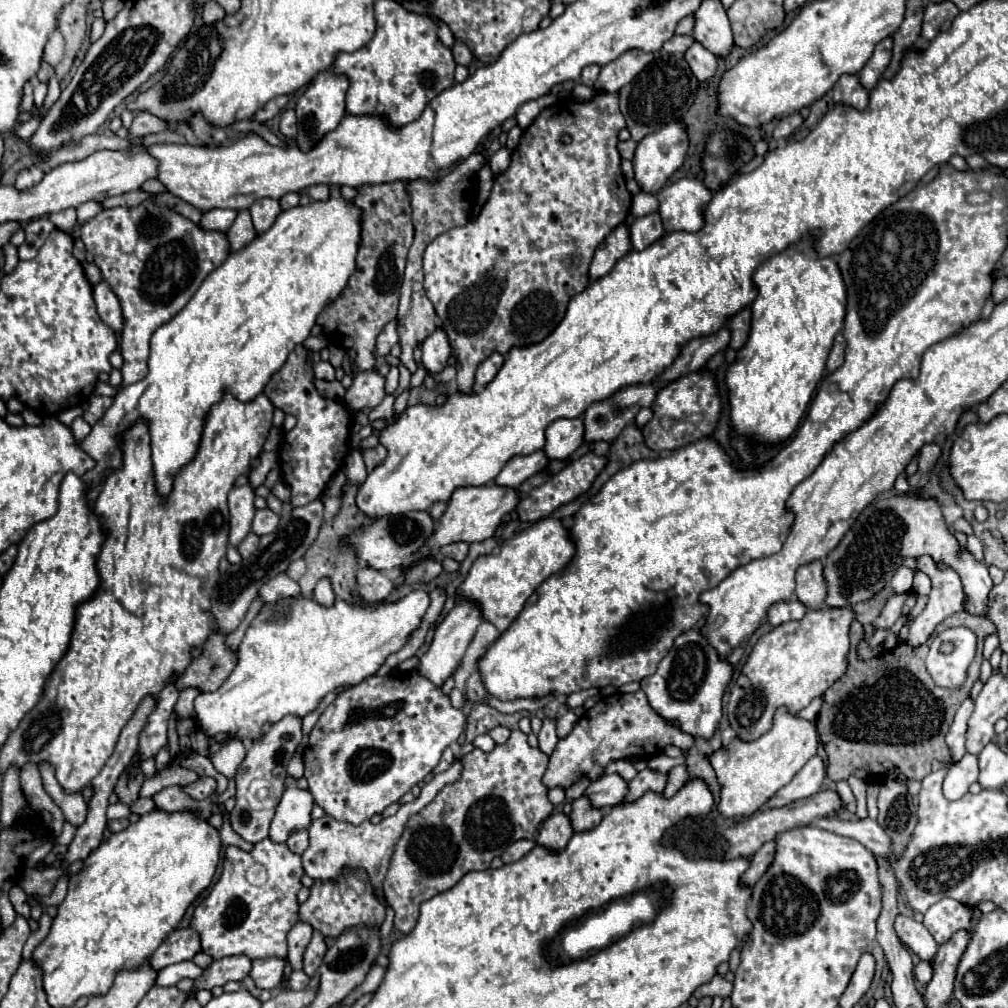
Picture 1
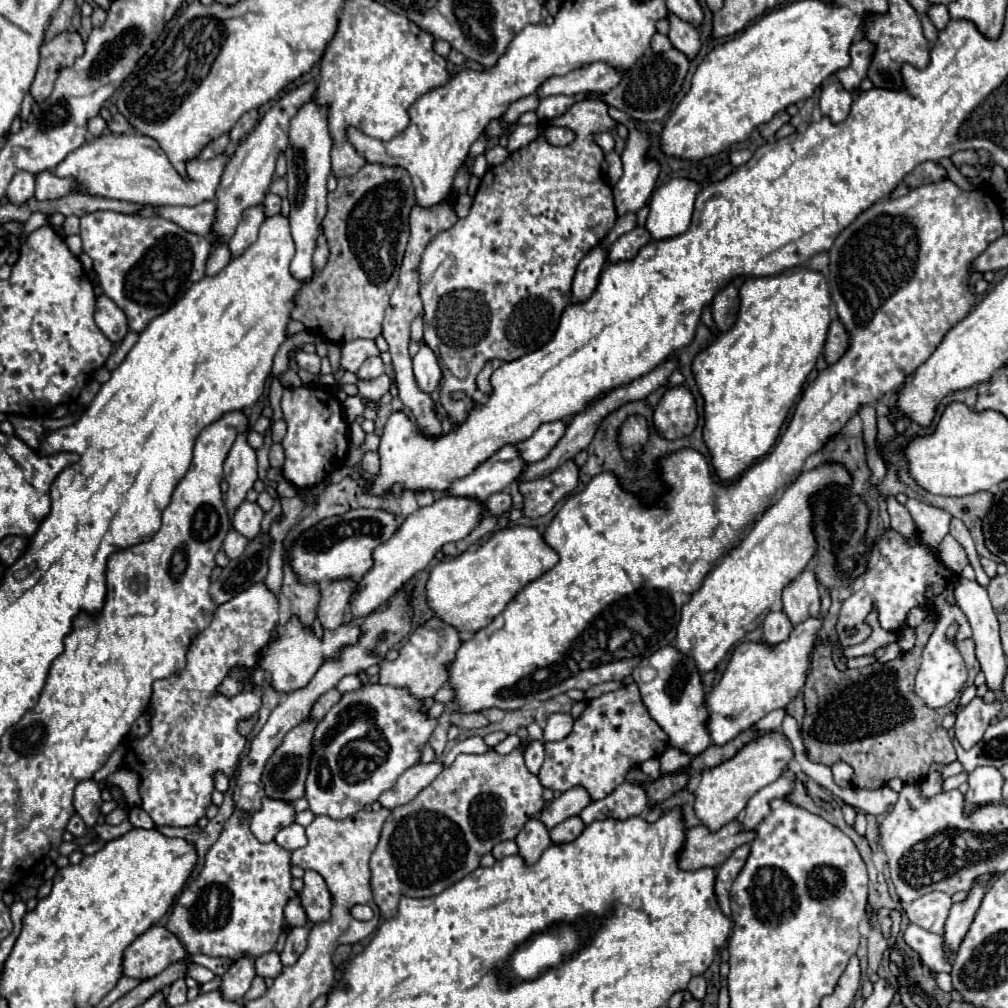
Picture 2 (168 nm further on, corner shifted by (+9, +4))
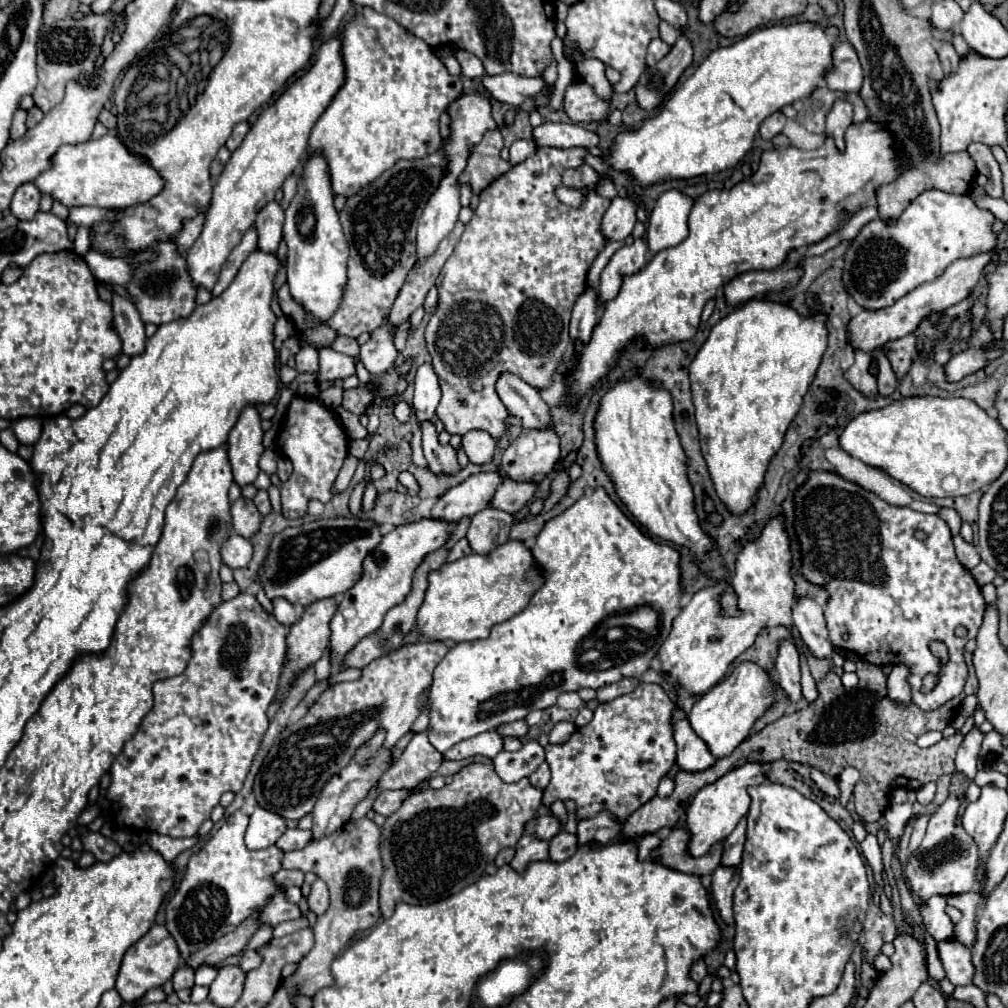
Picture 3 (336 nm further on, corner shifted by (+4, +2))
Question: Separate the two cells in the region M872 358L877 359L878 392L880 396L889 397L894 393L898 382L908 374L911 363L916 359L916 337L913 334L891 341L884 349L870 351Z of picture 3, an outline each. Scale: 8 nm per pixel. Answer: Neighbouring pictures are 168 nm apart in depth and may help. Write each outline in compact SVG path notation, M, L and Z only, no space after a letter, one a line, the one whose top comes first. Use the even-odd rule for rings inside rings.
M913 334L891 341L884 348L885 356L889 359L897 381L903 381L908 374L911 363L916 359L916 337Z
M884 349L870 351L872 358L877 359L879 373L877 374L878 392L880 396L889 397L894 393L898 385L897 376L892 369L891 363L885 356Z

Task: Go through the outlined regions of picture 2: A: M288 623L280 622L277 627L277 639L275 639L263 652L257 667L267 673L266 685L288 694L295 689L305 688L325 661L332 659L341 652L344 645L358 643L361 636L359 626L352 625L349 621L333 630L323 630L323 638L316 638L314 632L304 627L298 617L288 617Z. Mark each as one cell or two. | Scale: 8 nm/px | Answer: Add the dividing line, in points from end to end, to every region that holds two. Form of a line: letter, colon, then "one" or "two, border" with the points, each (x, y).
A: one

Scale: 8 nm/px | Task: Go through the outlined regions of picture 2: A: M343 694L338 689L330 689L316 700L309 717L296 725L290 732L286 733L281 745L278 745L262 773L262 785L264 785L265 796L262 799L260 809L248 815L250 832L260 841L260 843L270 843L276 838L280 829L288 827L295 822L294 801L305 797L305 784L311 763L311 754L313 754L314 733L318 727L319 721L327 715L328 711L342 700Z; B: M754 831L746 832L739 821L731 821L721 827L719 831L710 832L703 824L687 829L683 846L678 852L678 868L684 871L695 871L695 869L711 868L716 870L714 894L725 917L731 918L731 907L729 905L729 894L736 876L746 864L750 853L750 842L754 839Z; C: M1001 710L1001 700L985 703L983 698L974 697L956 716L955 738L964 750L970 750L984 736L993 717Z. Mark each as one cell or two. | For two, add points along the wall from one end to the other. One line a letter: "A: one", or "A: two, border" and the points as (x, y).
A: two, border (265, 796), (284, 800), (292, 804)
B: two, border (749, 844), (741, 844), (714, 869)
C: one

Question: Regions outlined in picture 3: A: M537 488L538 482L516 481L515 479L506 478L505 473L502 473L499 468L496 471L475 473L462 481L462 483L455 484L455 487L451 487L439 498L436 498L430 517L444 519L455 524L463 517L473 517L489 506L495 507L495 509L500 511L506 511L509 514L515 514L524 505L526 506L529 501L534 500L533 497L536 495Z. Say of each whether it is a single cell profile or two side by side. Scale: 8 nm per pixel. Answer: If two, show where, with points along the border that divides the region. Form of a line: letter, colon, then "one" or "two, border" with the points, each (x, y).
A: two, border (505, 477), (490, 499), (490, 505)

